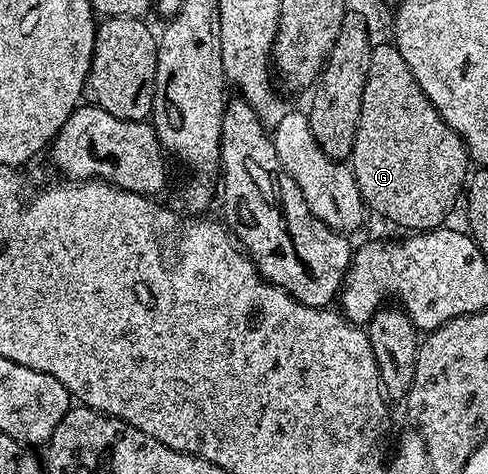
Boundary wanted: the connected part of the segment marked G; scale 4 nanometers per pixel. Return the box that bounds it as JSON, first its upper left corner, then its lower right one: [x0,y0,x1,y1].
[348,42,472,233]

